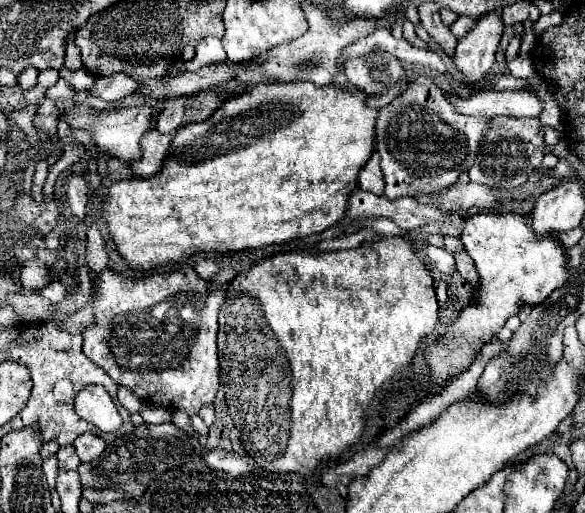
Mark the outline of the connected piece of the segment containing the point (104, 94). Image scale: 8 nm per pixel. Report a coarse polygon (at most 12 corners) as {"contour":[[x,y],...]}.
{"contour":[[128,74],[96,78],[90,94],[108,102],[122,100],[142,84]]}

